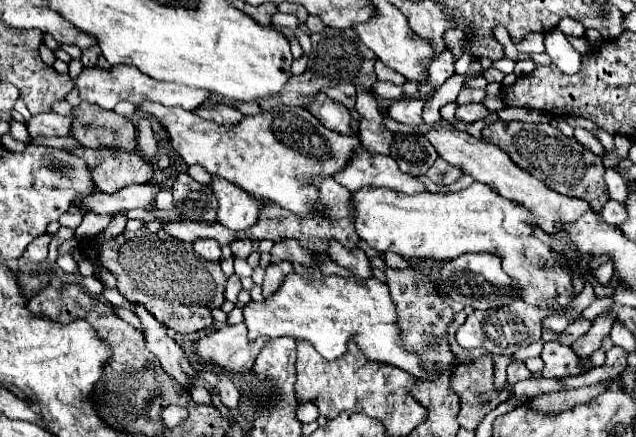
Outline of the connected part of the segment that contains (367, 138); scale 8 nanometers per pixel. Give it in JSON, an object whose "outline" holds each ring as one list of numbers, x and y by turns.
{"outline":[[357,87,357,113,361,115,359,119,359,129,361,129,361,143,371,151,371,153,381,153,389,155,389,143,393,135,383,127,383,115,377,107,377,101,371,91]]}

